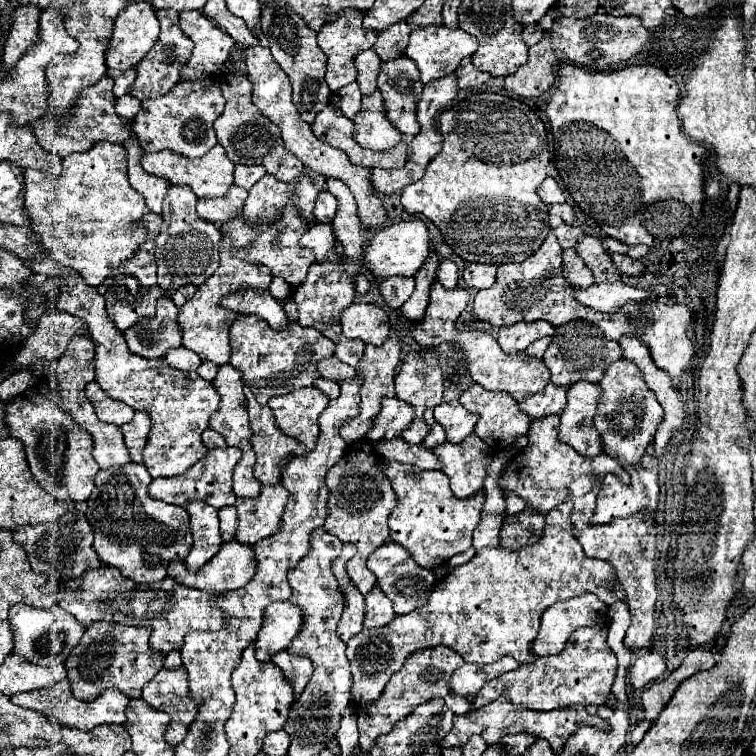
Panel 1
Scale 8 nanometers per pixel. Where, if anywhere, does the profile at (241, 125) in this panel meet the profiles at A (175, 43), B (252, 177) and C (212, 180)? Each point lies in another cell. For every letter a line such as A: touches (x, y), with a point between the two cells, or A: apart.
A: apart
B: touches (253, 164)
C: touches (226, 153)

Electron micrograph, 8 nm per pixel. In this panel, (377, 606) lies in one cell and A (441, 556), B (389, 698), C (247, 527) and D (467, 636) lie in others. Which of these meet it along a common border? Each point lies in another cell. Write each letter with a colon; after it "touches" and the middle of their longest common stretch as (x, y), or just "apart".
A: apart
B: apart
C: apart
D: touches (380, 626)

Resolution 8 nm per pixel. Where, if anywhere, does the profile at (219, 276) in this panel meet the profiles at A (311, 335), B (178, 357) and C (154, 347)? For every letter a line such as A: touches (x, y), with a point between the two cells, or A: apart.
A: touches (229, 338)
B: touches (193, 351)
C: touches (180, 326)

